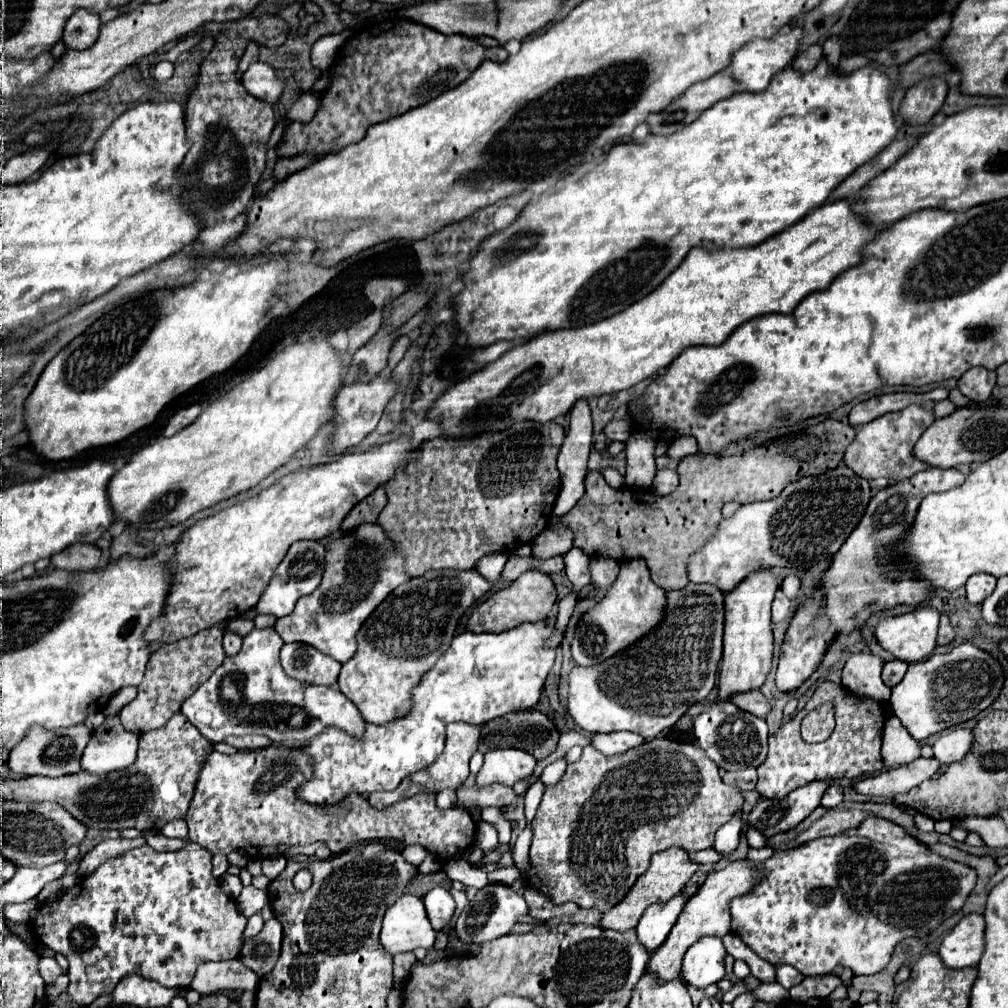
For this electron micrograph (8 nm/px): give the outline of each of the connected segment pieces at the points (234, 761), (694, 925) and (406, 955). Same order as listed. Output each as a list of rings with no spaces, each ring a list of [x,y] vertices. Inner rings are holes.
[[[267,746],[263,750],[237,752],[233,756],[213,750],[197,774],[195,792],[185,816],[185,822],[189,826],[189,840],[201,844],[203,848],[211,848],[213,854],[229,854],[233,850],[245,850],[249,846],[255,846],[259,850],[261,846],[265,846],[269,848],[265,850],[265,856],[275,856],[295,844],[307,846],[317,840],[325,842],[333,854],[341,854],[345,852],[345,848],[357,842],[393,838],[405,844],[421,844],[443,862],[467,852],[475,842],[475,824],[471,814],[455,806],[449,810],[439,810],[435,806],[435,792],[419,792],[385,810],[371,808],[365,796],[349,796],[349,800],[343,800],[337,806],[311,806],[303,800],[297,800],[295,796],[295,788],[297,784],[301,784],[301,780],[309,780],[309,756],[305,756],[305,752],[301,752],[299,748]]]
[[[741,858],[741,860],[735,860],[735,862],[729,862],[723,870],[717,870],[717,872],[711,872],[705,880],[705,884],[697,890],[695,896],[691,896],[689,904],[685,906],[685,912],[681,914],[681,920],[677,920],[677,924],[673,926],[671,934],[667,936],[665,944],[655,950],[651,954],[651,960],[649,960],[649,972],[655,972],[659,976],[659,980],[673,980],[677,978],[677,974],[681,974],[681,962],[683,962],[683,956],[687,952],[687,948],[701,936],[705,934],[711,934],[711,936],[725,936],[729,934],[731,930],[731,914],[729,914],[729,904],[733,898],[739,898],[739,896],[745,896],[747,892],[751,892],[751,888],[755,888],[757,884],[757,874],[761,872],[761,866],[753,864],[751,860],[747,858]]]
[[[401,952],[393,956],[393,982],[395,988],[403,988],[405,978],[409,976],[409,968],[415,962],[415,954],[413,952]]]

